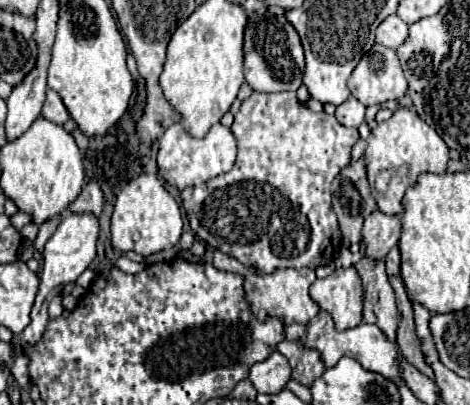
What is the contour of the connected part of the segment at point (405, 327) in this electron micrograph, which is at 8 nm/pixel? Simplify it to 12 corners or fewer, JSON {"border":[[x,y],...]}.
{"border":[[389,277],[401,313],[397,345],[407,363],[433,379],[423,363],[413,325],[413,305],[401,277]]}

